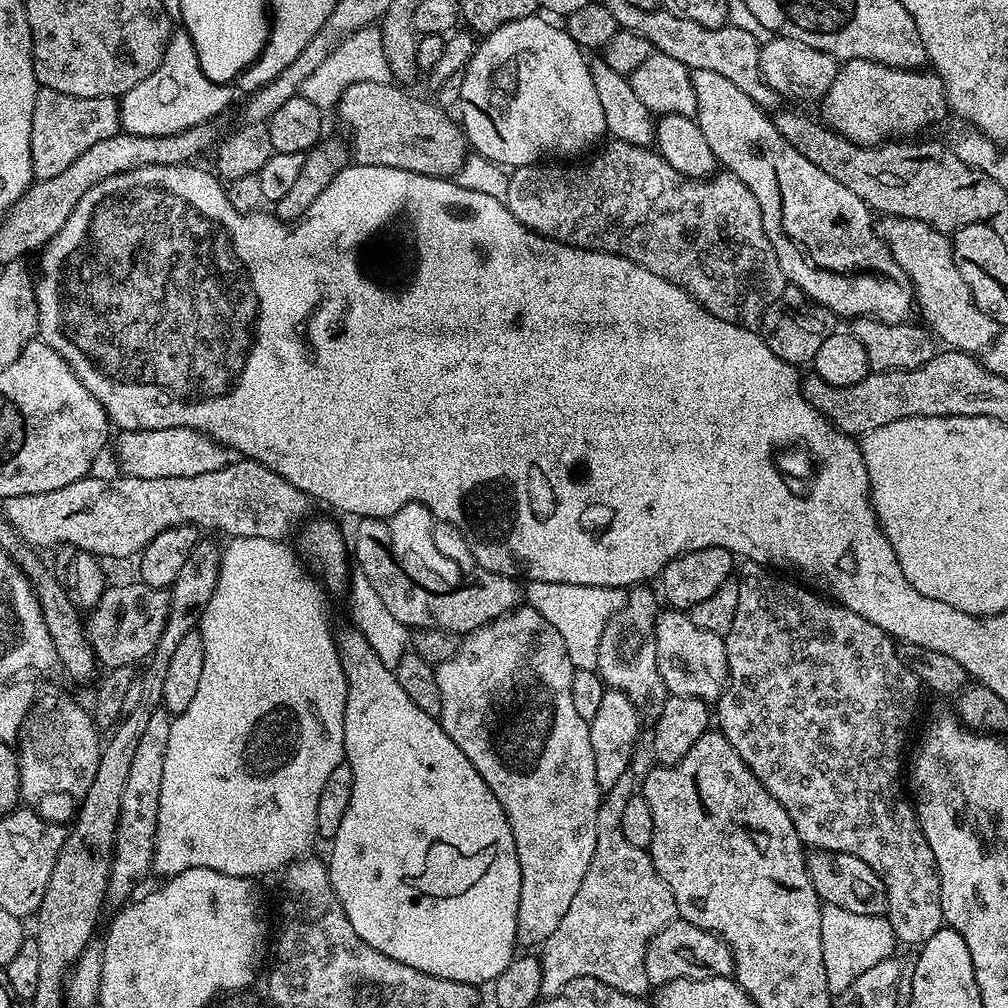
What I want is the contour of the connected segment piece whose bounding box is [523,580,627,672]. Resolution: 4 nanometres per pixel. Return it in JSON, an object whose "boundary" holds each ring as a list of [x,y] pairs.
{"boundary":[[[529,580],[523,585],[524,600],[527,607],[538,610],[554,630],[558,630],[562,642],[566,645],[566,654],[570,654],[570,662],[575,670],[596,671],[598,666],[598,642],[602,642],[602,630],[606,630],[606,622],[618,610],[622,610],[627,593],[622,588],[611,588],[610,586],[578,586],[570,582],[538,582]]]}

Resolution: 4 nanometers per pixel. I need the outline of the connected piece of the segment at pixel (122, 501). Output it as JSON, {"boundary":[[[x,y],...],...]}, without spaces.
{"boundary":[[[247,458],[233,459],[222,470],[210,470],[206,474],[182,478],[138,478],[119,474],[113,480],[103,480],[96,475],[89,474],[78,482],[70,482],[70,486],[62,486],[62,490],[50,490],[46,494],[5,496],[2,500],[2,515],[8,519],[12,529],[25,544],[37,549],[43,550],[56,544],[55,546],[81,548],[97,558],[113,556],[116,560],[124,560],[132,555],[135,557],[144,551],[151,540],[158,538],[162,530],[170,530],[174,526],[195,524],[200,530],[213,528],[216,532],[225,532],[225,537],[228,538],[241,536],[283,541],[284,535],[292,527],[295,529],[309,515],[307,512],[310,497],[305,492],[286,482],[286,478],[282,478],[274,470]]]}

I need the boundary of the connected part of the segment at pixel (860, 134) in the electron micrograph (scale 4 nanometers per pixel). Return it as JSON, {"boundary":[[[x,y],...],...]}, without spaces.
{"boundary":[[[845,60],[836,69],[836,77],[828,93],[822,97],[824,116],[822,120],[831,131],[844,136],[854,144],[875,146],[891,141],[893,138],[912,138],[915,132],[923,130],[927,124],[946,116],[944,84],[932,70],[913,70],[911,68],[891,68],[869,60]]]}

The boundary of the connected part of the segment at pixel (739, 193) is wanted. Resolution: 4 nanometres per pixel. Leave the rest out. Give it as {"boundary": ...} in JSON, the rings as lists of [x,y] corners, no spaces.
{"boundary":[[[621,140],[608,142],[608,145],[597,156],[591,156],[587,157],[589,160],[585,164],[576,164],[580,162],[537,162],[511,169],[512,177],[508,180],[508,189],[502,192],[502,199],[508,205],[510,214],[514,214],[514,218],[522,226],[526,226],[531,232],[536,232],[540,236],[545,236],[548,240],[557,240],[559,244],[565,244],[571,248],[581,248],[587,252],[605,252],[611,256],[621,256],[650,270],[650,274],[658,274],[658,278],[668,280],[674,286],[687,292],[689,296],[694,297],[714,318],[731,324],[759,325],[766,310],[784,292],[786,281],[782,274],[782,266],[778,266],[778,258],[762,230],[762,214],[758,210],[758,201],[754,199],[754,194],[750,194],[747,186],[733,172],[727,170],[717,171],[711,178],[684,176],[678,170],[674,170],[674,166],[667,164],[660,157],[659,152],[651,147],[627,144]]]}

